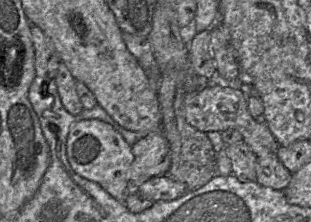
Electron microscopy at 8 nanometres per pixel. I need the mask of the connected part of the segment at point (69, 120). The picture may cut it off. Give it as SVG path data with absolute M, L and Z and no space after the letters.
M36 77L30 86L28 99L38 116L40 126L49 132L53 143L56 144L57 136L53 135L50 129L57 132L57 127L60 127L58 145L66 144L69 131L77 122L77 117L70 114L63 106L55 80Z

